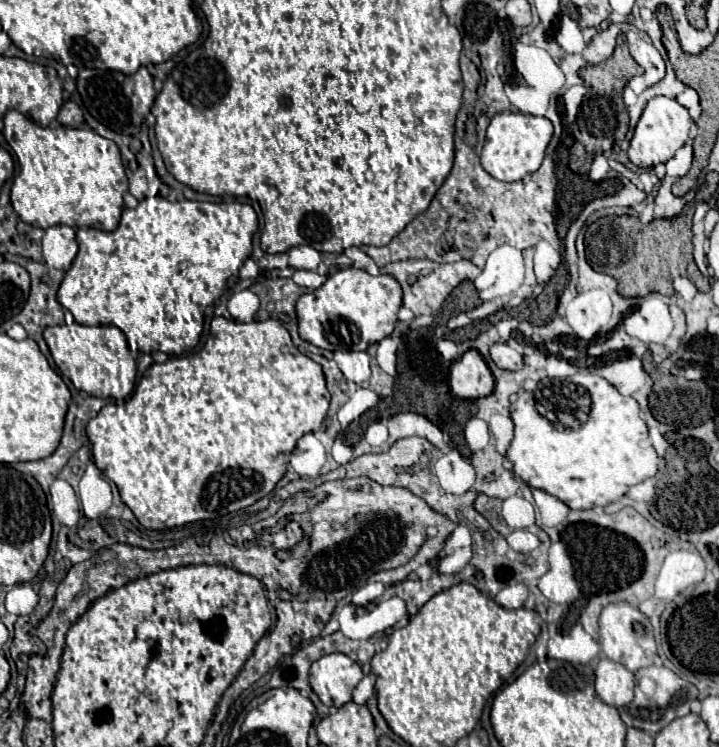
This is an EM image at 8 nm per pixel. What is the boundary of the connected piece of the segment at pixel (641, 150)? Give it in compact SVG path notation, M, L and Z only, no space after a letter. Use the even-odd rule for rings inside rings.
M666 96L652 98L646 104L646 108L636 124L634 136L630 140L630 148L628 148L630 162L638 168L652 168L656 164L668 162L674 156L674 152L684 146L690 124L692 124L692 118L690 118L688 110L684 106L680 106L674 98L666 98Z

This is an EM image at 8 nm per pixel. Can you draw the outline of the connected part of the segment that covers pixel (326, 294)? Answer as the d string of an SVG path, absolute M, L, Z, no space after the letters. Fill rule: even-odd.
M344 268L338 270L334 274L328 276L328 280L324 282L324 286L320 286L314 292L308 292L304 296L300 296L300 300L296 302L296 314L298 314L298 330L300 330L300 338L324 348L324 350L358 350L364 352L370 344L380 342L382 338L390 336L394 326L396 326L396 314L402 306L402 290L400 284L388 276L388 274L378 274L372 276L362 268Z

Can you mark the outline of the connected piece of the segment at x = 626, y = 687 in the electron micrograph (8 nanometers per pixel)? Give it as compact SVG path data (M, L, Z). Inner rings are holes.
M602 658L596 666L596 694L610 706L626 706L634 698L634 674L622 664Z

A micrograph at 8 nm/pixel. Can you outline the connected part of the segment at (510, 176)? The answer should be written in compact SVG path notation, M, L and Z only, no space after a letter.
M500 112L490 120L490 126L486 130L486 142L480 156L482 166L496 180L502 182L522 180L526 174L532 174L540 168L550 138L552 138L552 122L548 118L520 112Z

